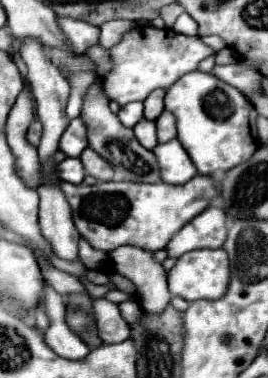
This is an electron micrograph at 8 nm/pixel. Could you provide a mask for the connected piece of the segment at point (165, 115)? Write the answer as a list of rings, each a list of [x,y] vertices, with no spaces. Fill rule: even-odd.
[[[163,111],[161,117],[155,121],[157,125],[157,137],[159,137],[159,143],[165,143],[165,141],[171,141],[177,137],[177,127],[175,127],[175,115],[169,113],[169,111]]]

